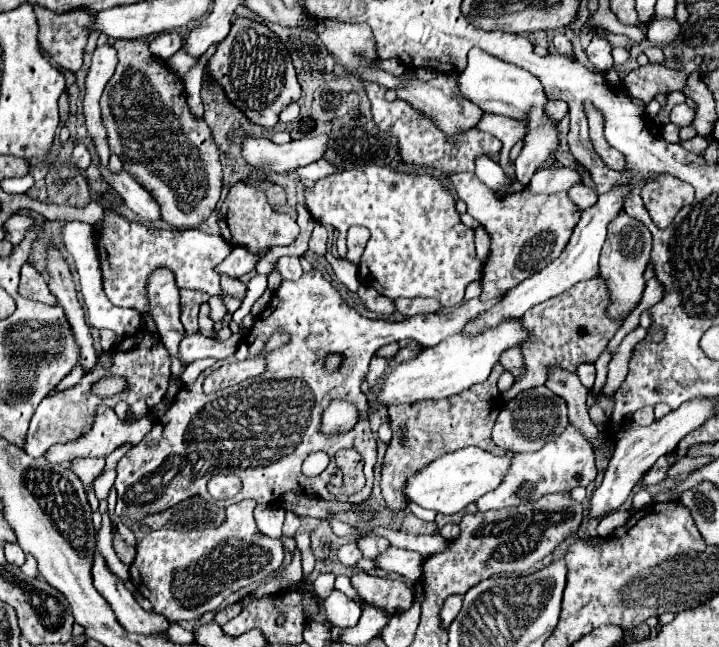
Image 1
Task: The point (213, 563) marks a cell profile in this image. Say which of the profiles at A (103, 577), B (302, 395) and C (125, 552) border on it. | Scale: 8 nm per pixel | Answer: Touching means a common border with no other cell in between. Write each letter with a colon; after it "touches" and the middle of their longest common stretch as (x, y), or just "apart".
A: touches (163, 615)
B: touches (243, 499)
C: touches (135, 555)

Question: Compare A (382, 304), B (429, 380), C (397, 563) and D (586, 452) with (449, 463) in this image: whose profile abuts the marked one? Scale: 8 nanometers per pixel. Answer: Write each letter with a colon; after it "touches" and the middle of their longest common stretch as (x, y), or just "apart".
A: apart
B: apart
C: apart
D: touches (500, 483)

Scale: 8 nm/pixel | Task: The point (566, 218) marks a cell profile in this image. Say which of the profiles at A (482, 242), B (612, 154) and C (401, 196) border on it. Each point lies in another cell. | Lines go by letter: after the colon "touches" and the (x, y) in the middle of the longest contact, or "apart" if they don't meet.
A: touches (489, 241)
B: apart
C: touches (481, 271)

